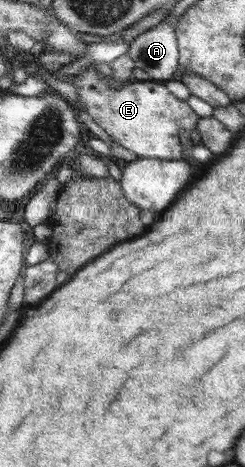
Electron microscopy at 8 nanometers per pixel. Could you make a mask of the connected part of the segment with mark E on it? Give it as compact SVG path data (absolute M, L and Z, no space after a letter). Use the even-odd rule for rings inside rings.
M92 62L88 66L88 70L72 75L68 81L76 86L78 99L82 102L83 108L86 108L88 115L112 137L112 142L131 150L137 154L138 158L158 158L160 160L180 160L183 158L182 144L178 134L180 134L180 130L194 130L199 117L186 101L172 95L168 87L164 86L164 82L131 79L120 85L112 84L105 75L96 70L96 62Z

